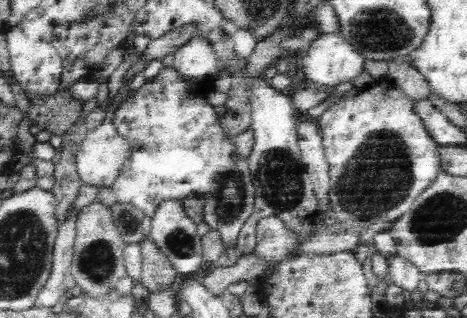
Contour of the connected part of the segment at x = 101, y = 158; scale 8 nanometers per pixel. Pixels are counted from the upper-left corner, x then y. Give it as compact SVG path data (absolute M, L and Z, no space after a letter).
M112 115L86 134L76 153L77 172L84 185L111 187L130 157L129 143L116 131Z

